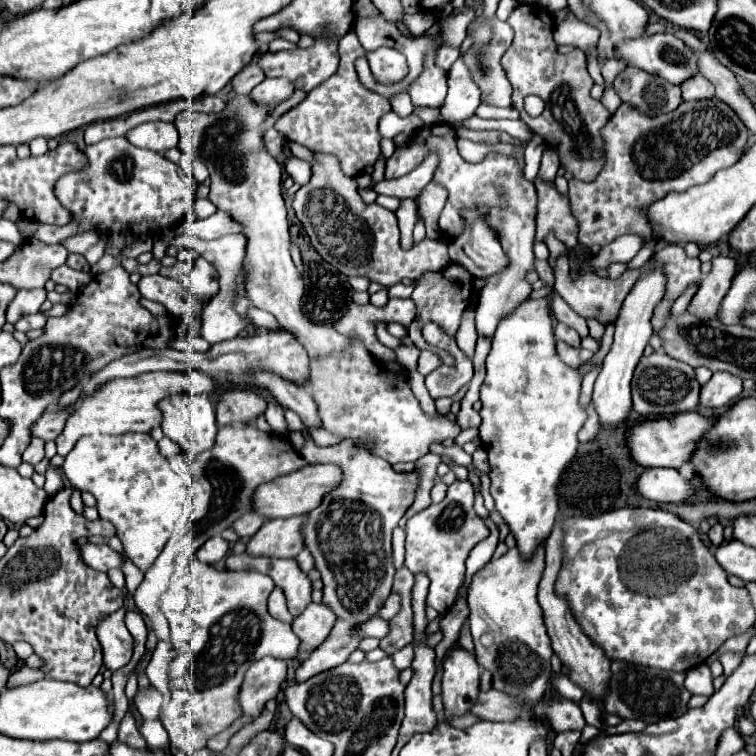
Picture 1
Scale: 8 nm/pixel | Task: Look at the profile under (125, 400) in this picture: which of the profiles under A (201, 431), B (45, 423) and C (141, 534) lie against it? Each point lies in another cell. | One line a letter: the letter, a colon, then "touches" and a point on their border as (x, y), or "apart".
A: touches (175, 394)
B: touches (64, 425)
C: touches (104, 434)

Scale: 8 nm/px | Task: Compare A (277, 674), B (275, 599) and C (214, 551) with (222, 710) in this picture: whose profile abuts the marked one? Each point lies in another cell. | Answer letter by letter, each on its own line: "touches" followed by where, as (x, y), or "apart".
A: touches (246, 671)
B: touches (268, 610)
C: touches (203, 561)

